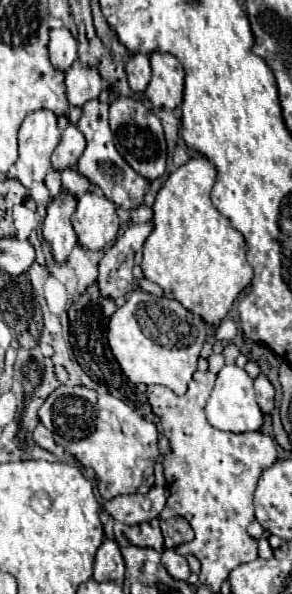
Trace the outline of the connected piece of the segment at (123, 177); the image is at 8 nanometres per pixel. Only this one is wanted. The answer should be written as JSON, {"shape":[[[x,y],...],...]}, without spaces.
{"shape":[[[91,100],[83,106],[83,116],[81,116],[77,128],[85,134],[87,148],[85,148],[83,156],[79,158],[79,162],[77,162],[77,170],[83,176],[87,176],[89,182],[99,184],[103,194],[111,202],[115,202],[119,208],[133,210],[133,208],[143,204],[145,192],[149,190],[149,182],[145,178],[141,178],[117,152],[117,148],[113,144],[113,134],[111,134],[109,124],[107,124],[107,108],[109,108],[109,104],[99,102],[99,100]]]}

